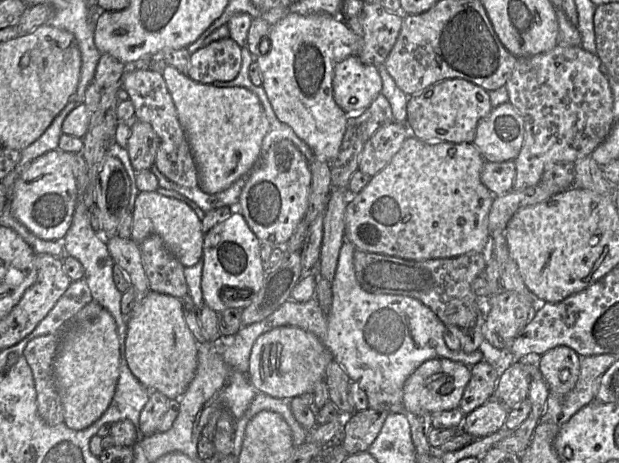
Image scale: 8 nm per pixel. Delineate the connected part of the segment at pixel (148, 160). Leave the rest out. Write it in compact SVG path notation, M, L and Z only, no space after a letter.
M136 119L127 142L130 162L135 171L149 170L155 163L159 138L152 126Z

